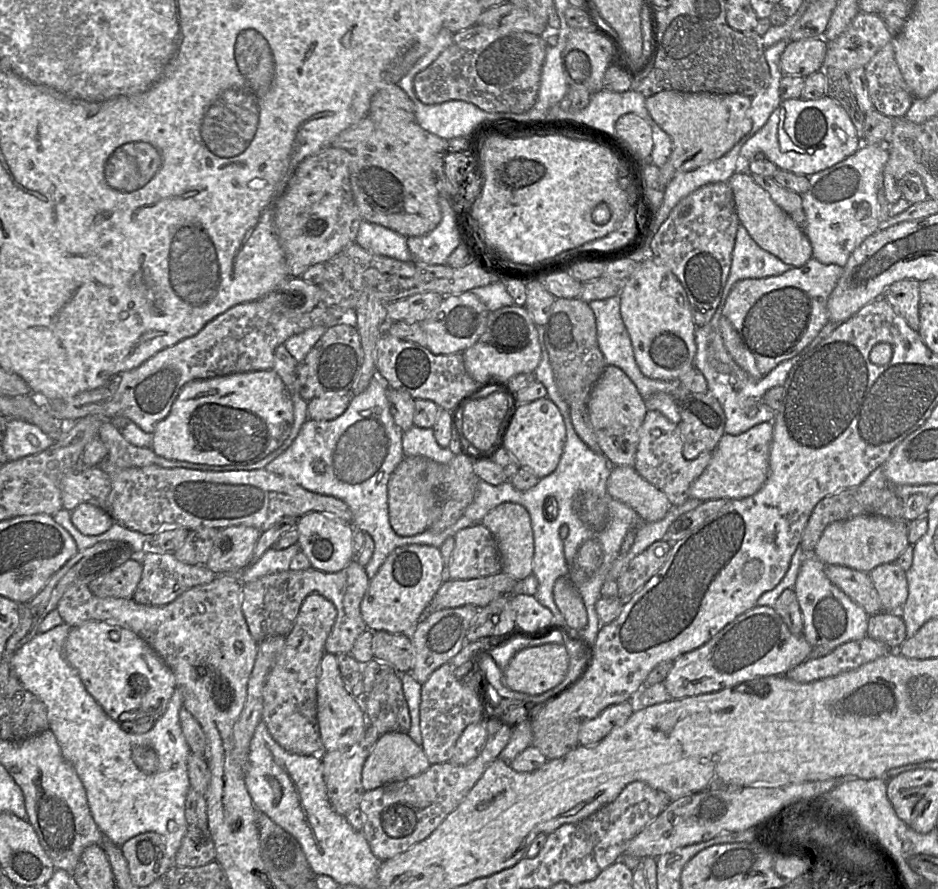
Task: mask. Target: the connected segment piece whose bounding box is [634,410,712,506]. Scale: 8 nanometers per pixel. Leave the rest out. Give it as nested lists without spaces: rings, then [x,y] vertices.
[[[647,410],[640,429],[634,468],[644,479],[660,489],[671,505],[682,505],[689,499],[690,486],[703,473],[711,458],[712,452],[702,452],[694,459],[686,459],[678,424],[668,420],[659,411]]]

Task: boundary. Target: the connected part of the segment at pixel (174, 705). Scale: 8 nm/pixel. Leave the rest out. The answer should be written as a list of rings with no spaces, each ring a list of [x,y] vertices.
[[[177,688],[172,694],[167,708],[164,714],[156,721],[153,727],[146,733],[143,734],[131,734],[123,731],[120,725],[111,719],[102,709],[102,707],[96,702],[96,700],[88,693],[85,692],[86,703],[79,703],[78,707],[81,707],[81,710],[77,710],[77,715],[72,715],[71,713],[65,713],[65,717],[59,718],[59,710],[62,712],[61,706],[54,706],[47,709],[47,717],[49,722],[49,729],[54,734],[61,753],[63,757],[74,767],[79,779],[81,780],[83,787],[86,792],[86,798],[88,806],[90,809],[91,816],[98,827],[102,832],[105,838],[109,839],[115,846],[121,847],[126,841],[145,832],[155,832],[161,835],[165,841],[165,851],[167,856],[170,859],[170,867],[176,866],[175,856],[180,847],[181,841],[187,830],[187,822],[185,819],[185,801],[186,795],[190,789],[190,781],[187,771],[187,760],[189,754],[191,753],[190,748],[186,742],[186,739],[182,733],[181,725],[179,722],[179,711],[183,707],[183,697]]]

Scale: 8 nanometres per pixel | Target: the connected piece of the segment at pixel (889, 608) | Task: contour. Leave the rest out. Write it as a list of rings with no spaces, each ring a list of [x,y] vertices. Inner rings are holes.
[[[893,562],[881,564],[868,574],[879,593],[883,612],[898,612],[908,596],[906,572]]]

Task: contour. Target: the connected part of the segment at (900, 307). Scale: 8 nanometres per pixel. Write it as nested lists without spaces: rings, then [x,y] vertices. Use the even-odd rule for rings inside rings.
[[[899,280],[891,284],[882,296],[915,331],[920,328],[920,284],[917,280]]]

